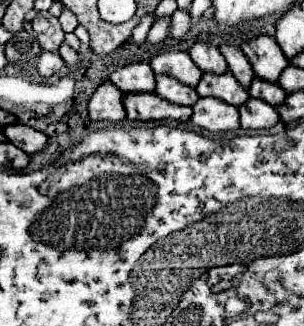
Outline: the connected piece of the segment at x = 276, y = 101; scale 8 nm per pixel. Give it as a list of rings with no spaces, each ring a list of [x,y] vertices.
[[[255,77],[255,79],[251,81],[251,85],[249,85],[247,91],[249,91],[251,97],[259,97],[259,99],[271,103],[271,105],[281,105],[283,99],[285,99],[285,95],[287,95],[277,83],[263,81],[263,79],[259,79],[259,77]]]

